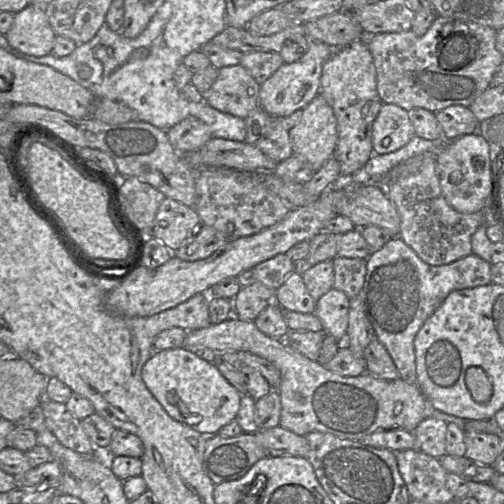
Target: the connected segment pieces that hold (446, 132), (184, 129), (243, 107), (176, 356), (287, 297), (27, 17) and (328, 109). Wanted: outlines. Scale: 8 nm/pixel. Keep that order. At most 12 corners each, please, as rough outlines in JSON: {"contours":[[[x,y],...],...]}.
{"contours":[[[453,105],[435,113],[443,140],[475,133],[470,107]],[[187,117],[166,131],[180,154],[213,138],[210,127]],[[223,67],[203,100],[241,119],[259,106],[260,85]],[[186,348],[155,351],[141,376],[173,419],[218,434],[242,394]],[[302,269],[290,273],[275,291],[283,310],[313,314]],[[40,5],[16,12],[5,34],[13,48],[52,54],[56,36]],[[318,94],[289,131],[293,155],[314,171],[334,155],[332,107]]]}

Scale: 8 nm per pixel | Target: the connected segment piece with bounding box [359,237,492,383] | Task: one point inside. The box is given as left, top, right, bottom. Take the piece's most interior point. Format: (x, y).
(400, 292)

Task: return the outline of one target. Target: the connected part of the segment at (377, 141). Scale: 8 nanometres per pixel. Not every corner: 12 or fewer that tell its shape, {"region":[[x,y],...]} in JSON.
{"region":[[383,103],[373,149],[389,154],[415,136],[408,111]]}

